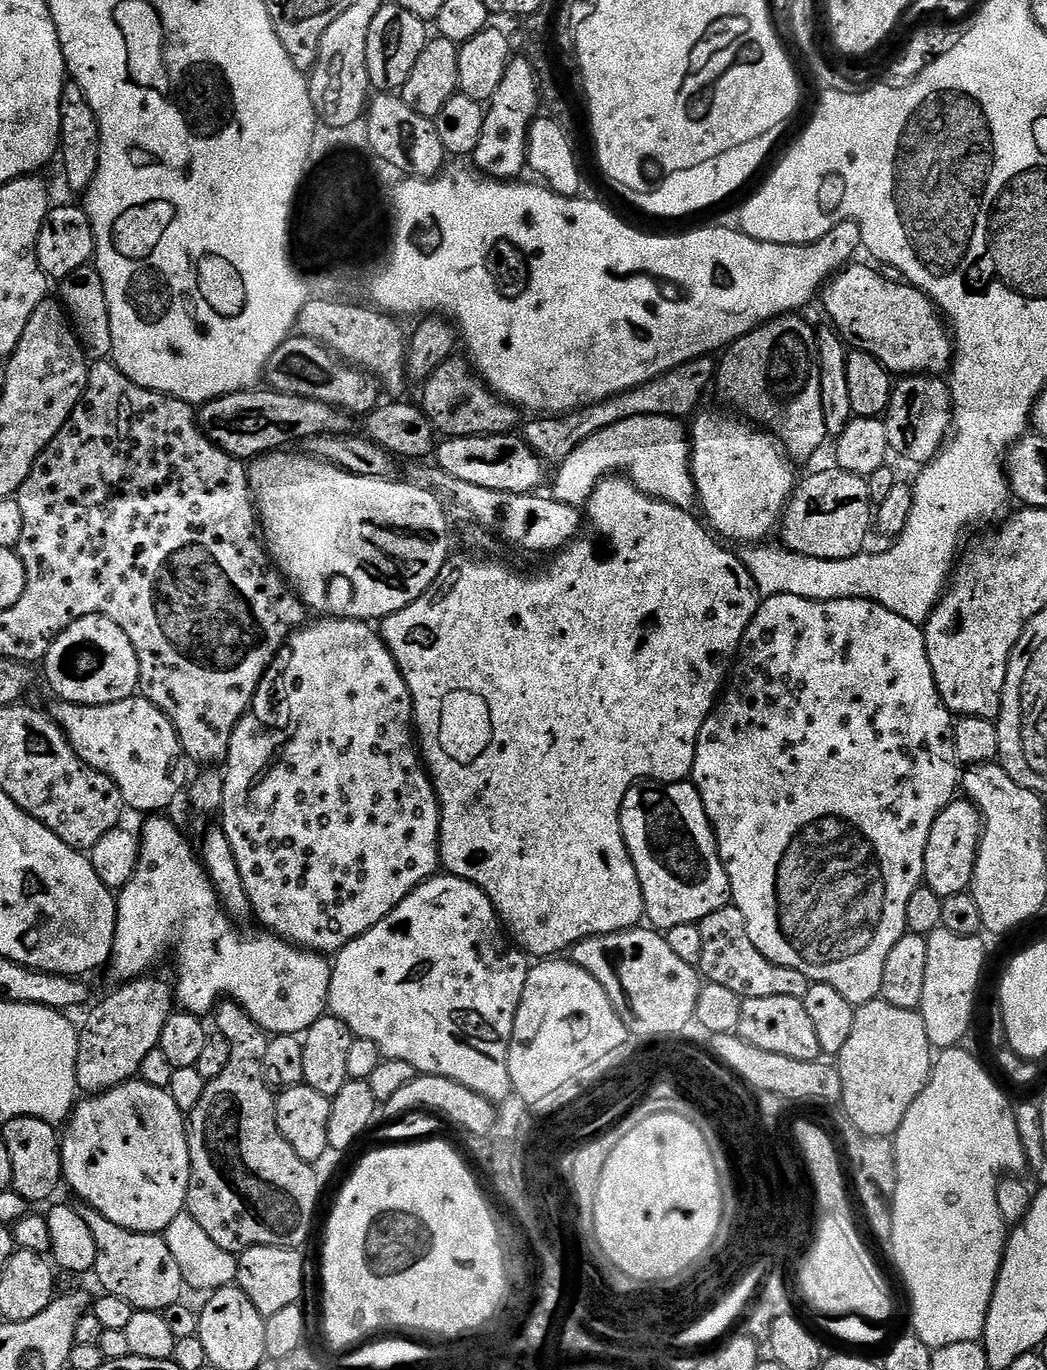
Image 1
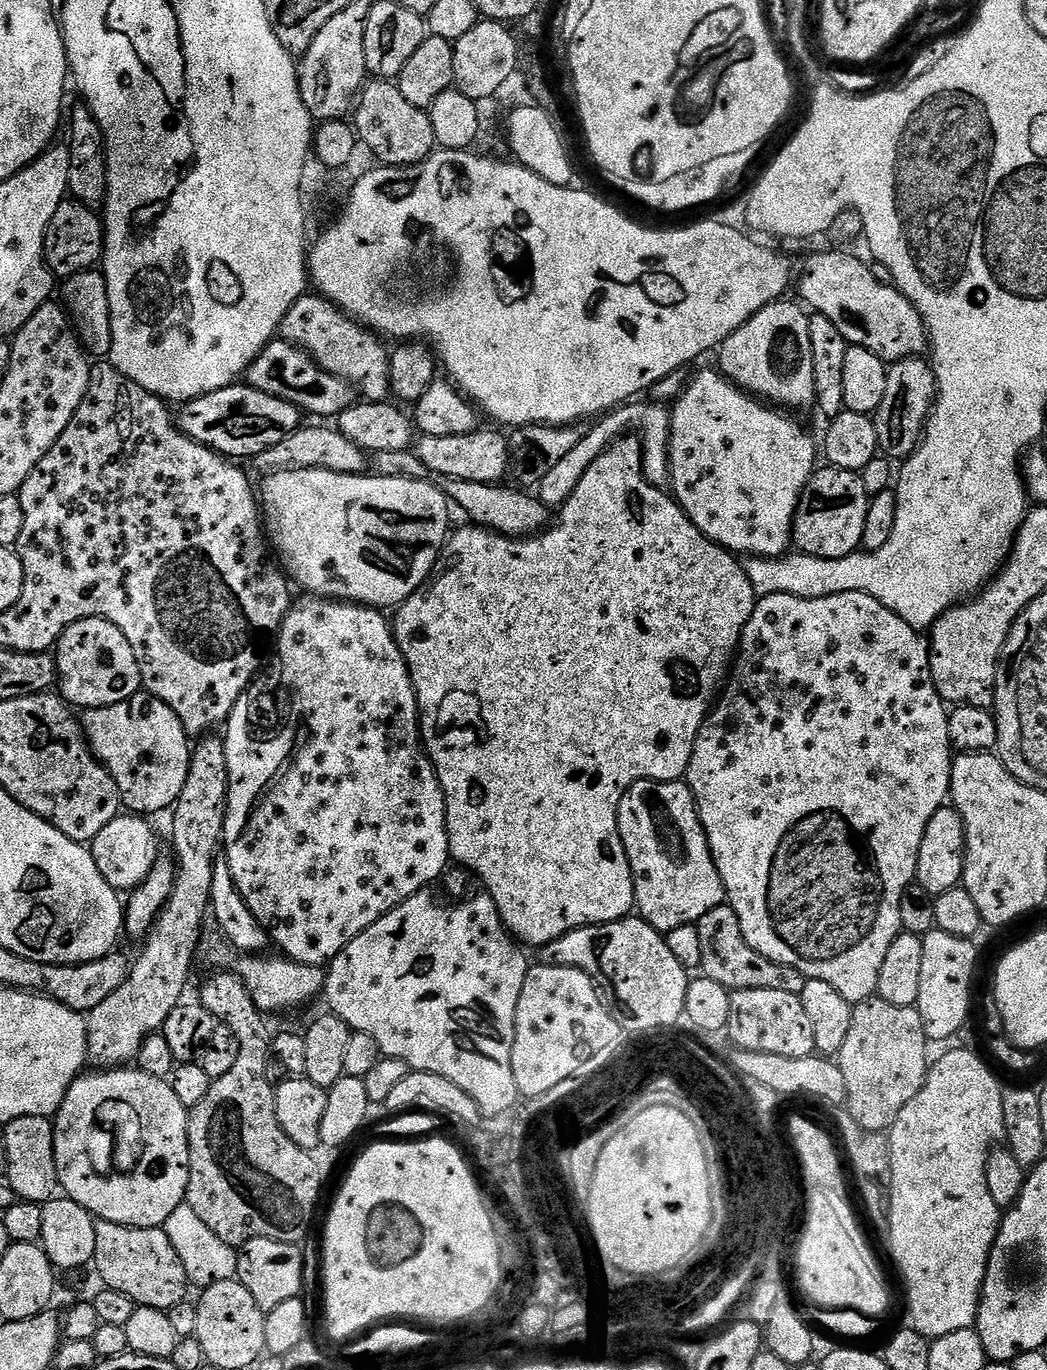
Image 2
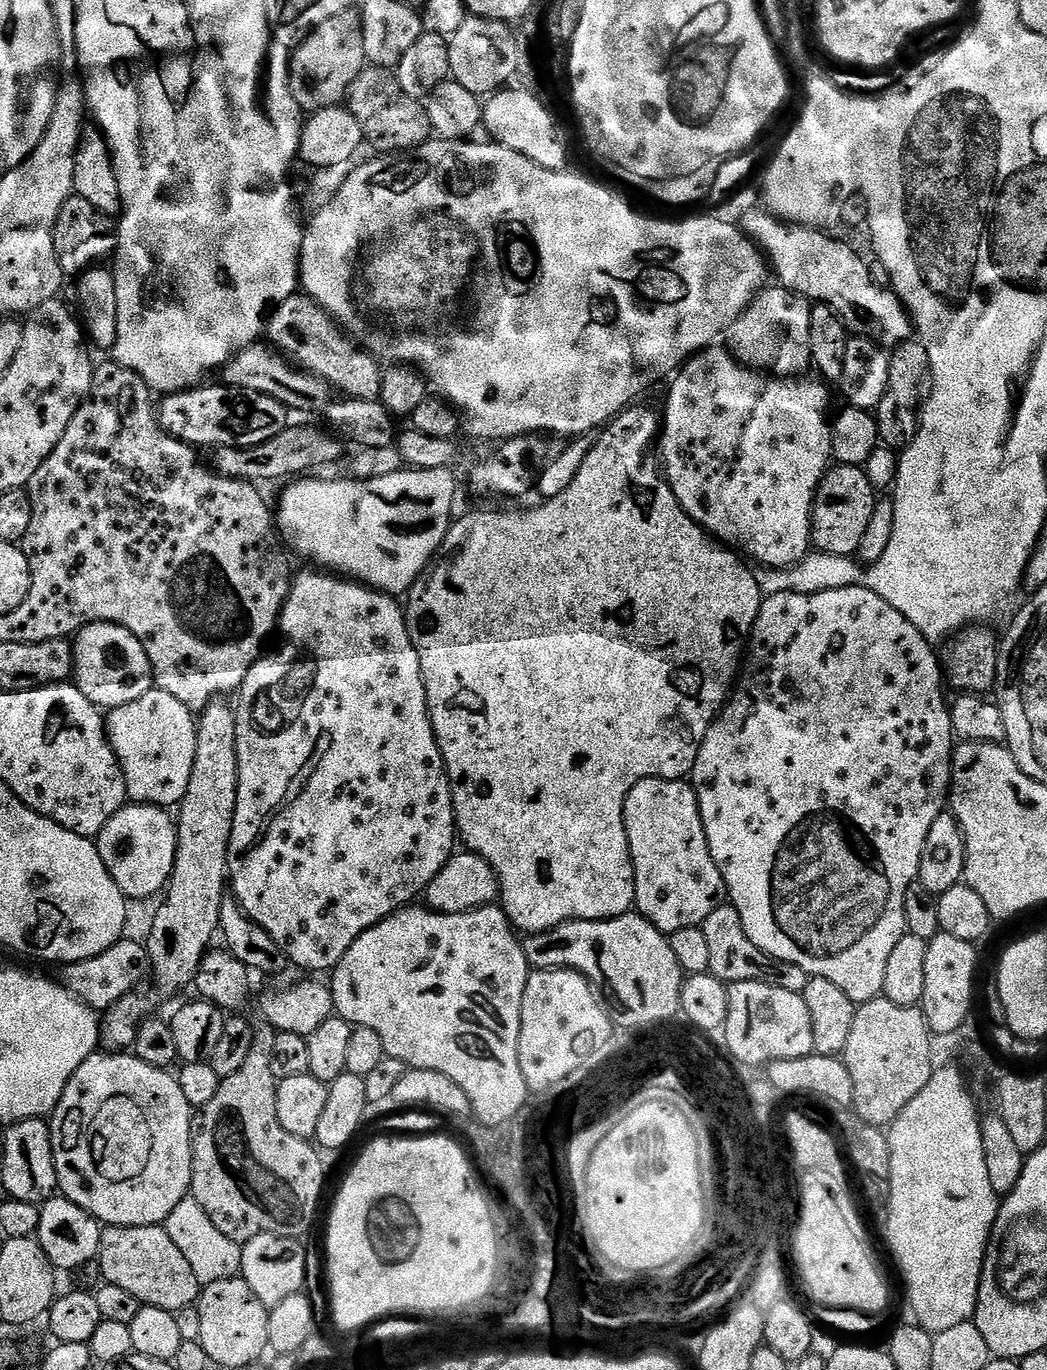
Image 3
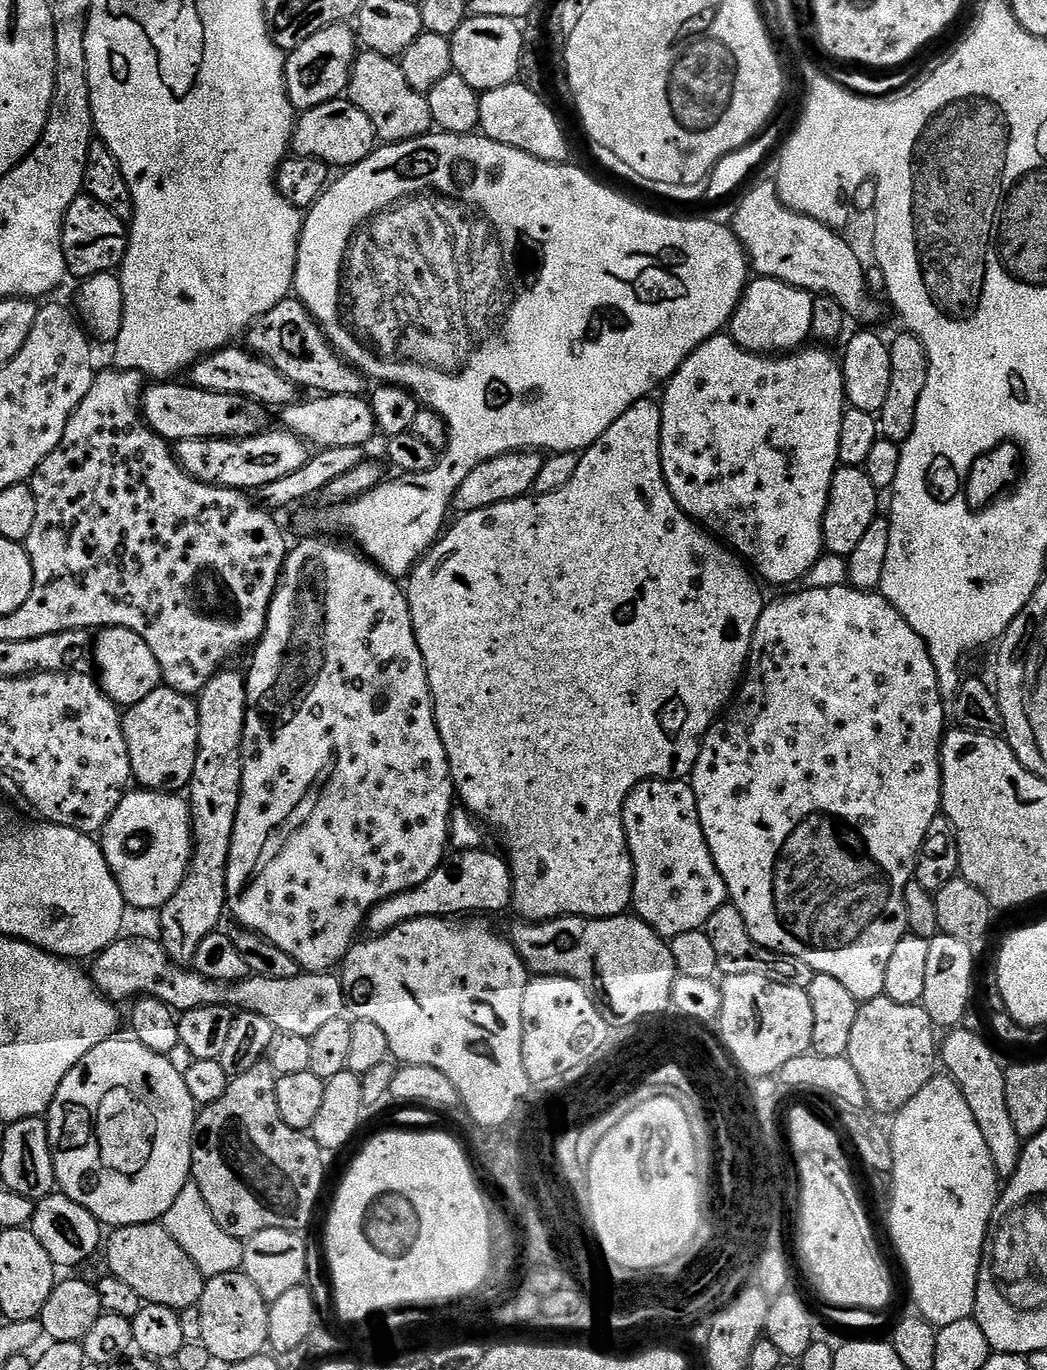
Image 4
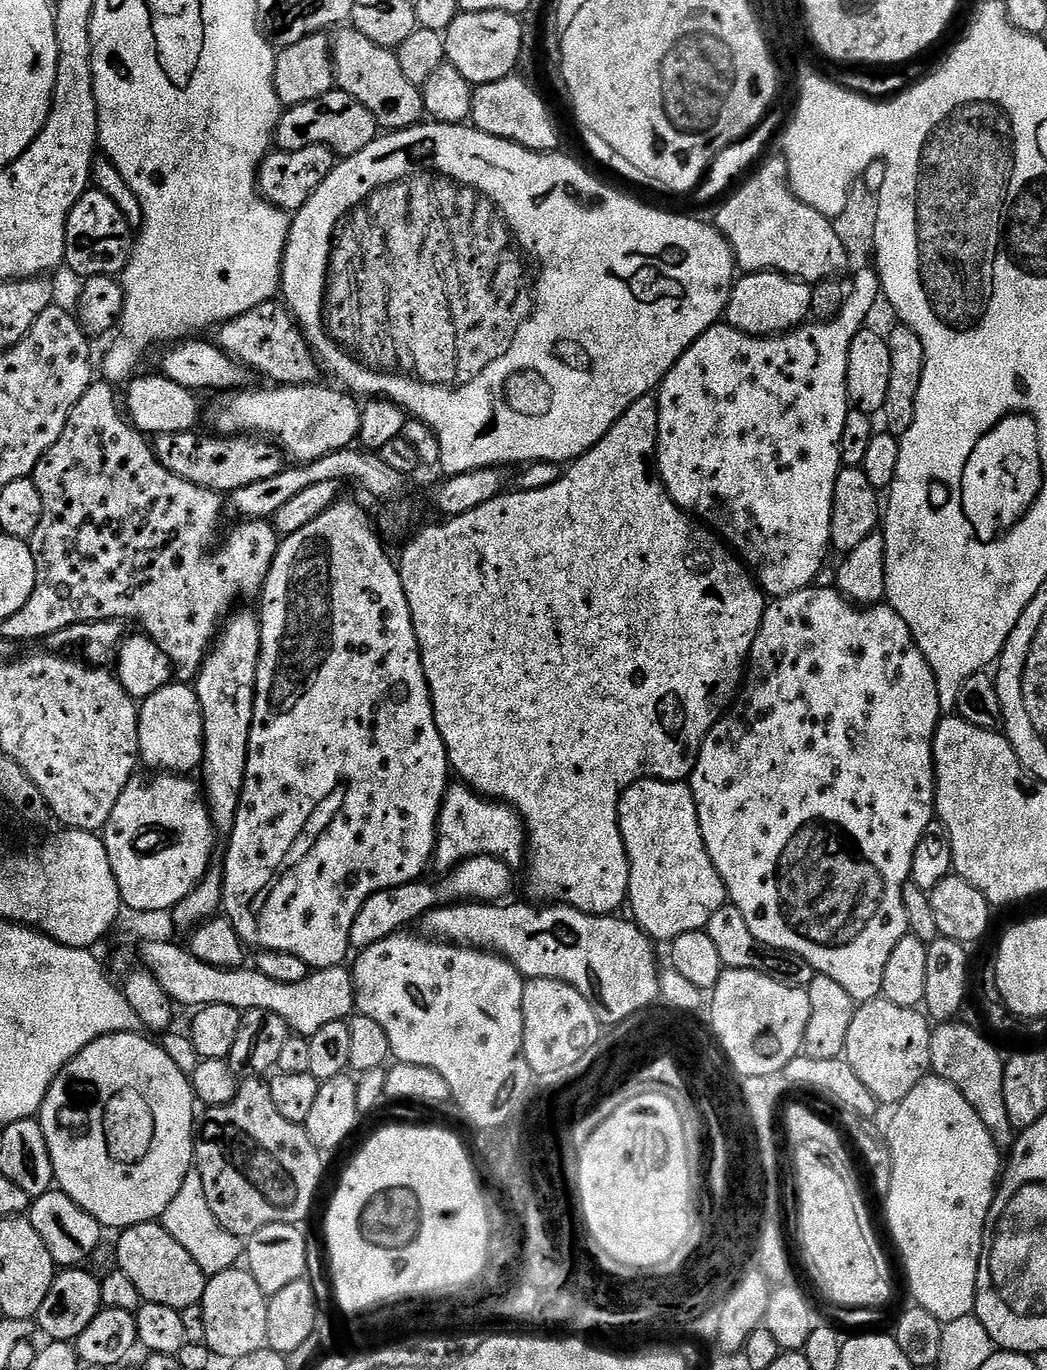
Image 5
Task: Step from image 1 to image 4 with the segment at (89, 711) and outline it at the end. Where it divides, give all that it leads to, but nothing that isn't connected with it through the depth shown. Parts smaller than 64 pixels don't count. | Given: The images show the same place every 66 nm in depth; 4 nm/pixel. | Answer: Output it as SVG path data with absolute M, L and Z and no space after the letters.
M161 686L150 694L146 694L142 702L131 705L123 713L124 737L128 747L128 757L132 763L132 774L135 783L141 789L149 792L167 790L174 793L187 789L194 774L194 758L198 754L198 710L196 706L197 701L193 697L184 696L170 687Z

